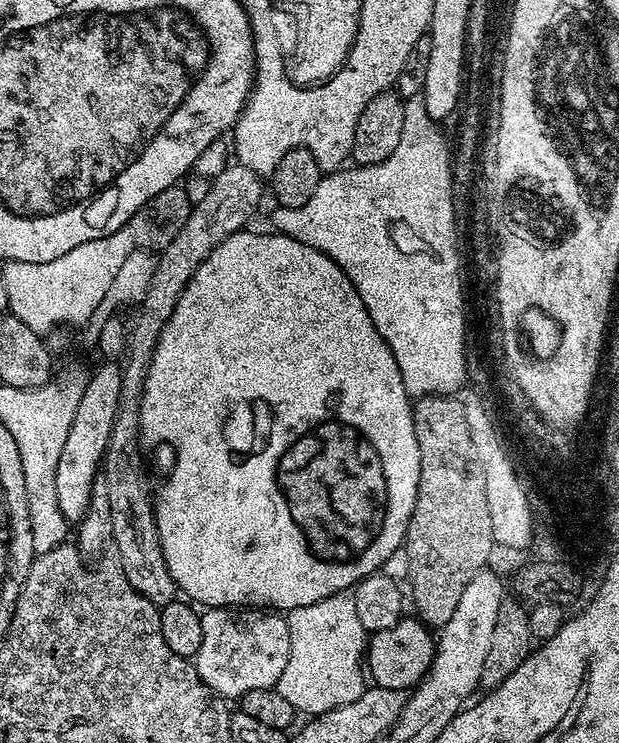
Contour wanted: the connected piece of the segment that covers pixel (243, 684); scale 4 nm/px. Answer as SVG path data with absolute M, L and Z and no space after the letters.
M208 608L200 617L202 622L202 646L194 657L196 672L204 685L217 696L239 698L250 690L275 688L286 662L290 662L290 630L287 619L272 610L237 610L230 608Z

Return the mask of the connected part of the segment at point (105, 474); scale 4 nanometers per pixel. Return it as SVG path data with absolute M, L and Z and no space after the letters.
M238 162L229 163L217 176L211 177L209 184L212 185L209 186L208 193L193 203L190 218L186 218L186 226L182 226L182 230L175 236L174 242L170 242L170 246L166 246L158 253L154 278L147 287L146 296L138 304L140 313L136 316L136 322L128 336L126 334L128 357L122 360L122 390L111 438L102 463L102 478L106 482L110 514L113 515L111 532L114 554L122 566L126 580L159 608L174 600L178 589L162 554L152 490L148 488L142 458L138 452L140 399L144 397L146 374L150 370L158 338L170 314L174 312L174 306L182 290L186 290L194 270L198 270L202 261L223 240L230 238L230 234L241 231L247 225L244 223L255 214L264 192L266 196L266 184L262 177Z

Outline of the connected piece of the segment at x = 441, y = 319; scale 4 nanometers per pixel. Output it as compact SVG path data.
M412 98L405 103L405 122L403 123L402 138L394 152L381 164L348 166L343 170L337 170L321 175L318 182L318 190L306 202L297 208L273 207L271 227L279 235L289 236L330 258L343 270L346 278L358 290L358 294L364 296L368 307L372 311L373 320L379 325L384 336L391 340L392 348L395 349L400 367L404 369L404 380L407 380L408 388L412 392L424 392L429 389L452 389L460 384L463 375L463 361L461 360L461 311L460 294L457 287L456 276L456 253L453 252L452 234L452 210L449 204L449 187L452 185L452 153L450 151L450 140L440 133L441 125L433 120L432 115L426 110L423 99Z

